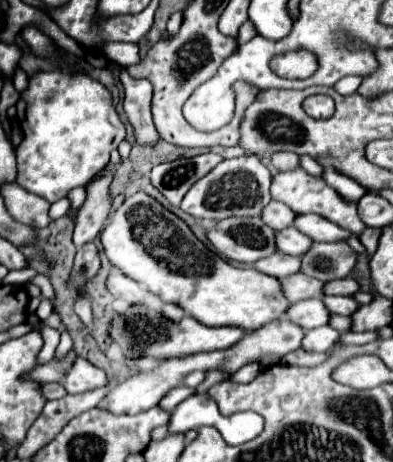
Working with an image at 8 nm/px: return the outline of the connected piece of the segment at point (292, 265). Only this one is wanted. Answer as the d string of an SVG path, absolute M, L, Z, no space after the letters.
M278 252L278 254L270 254L268 258L262 258L260 262L254 262L252 266L256 270L260 270L262 274L268 274L268 276L274 276L274 278L284 278L284 276L298 272L300 258Z

